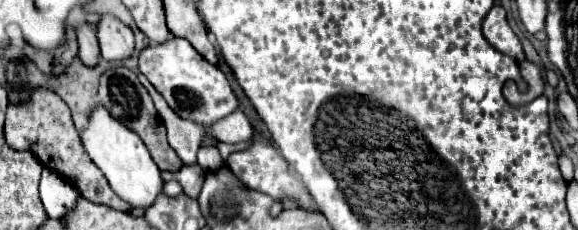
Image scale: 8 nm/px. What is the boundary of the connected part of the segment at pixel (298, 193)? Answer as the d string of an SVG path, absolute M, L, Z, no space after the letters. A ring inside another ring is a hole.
M254 135L254 145L252 145L250 149L246 149L246 151L236 151L236 153L232 153L232 155L228 157L228 167L232 169L232 173L234 173L248 189L266 193L266 195L270 195L270 197L274 197L274 199L280 199L282 195L288 195L288 197L292 195L292 197L298 199L300 207L304 207L304 209L308 209L308 211L310 211L310 209L318 209L318 207L314 205L314 201L310 199L308 191L304 189L304 185L300 183L300 179L294 177L294 175L288 171L288 163L284 161L284 157L282 157L268 141L264 141L264 139L258 137L258 135Z

